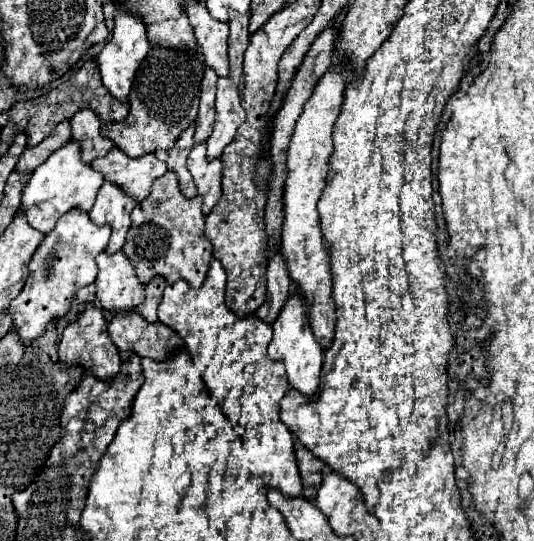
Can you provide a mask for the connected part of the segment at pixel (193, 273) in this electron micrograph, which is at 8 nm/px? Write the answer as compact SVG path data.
M167 170L165 176L153 182L151 194L133 208L131 228L123 252L137 268L135 272L143 284L147 284L151 276L163 276L167 282L183 278L193 288L203 284L213 256L213 244L205 236L205 214L201 212L201 206L203 198L185 198L179 190L177 176Z

